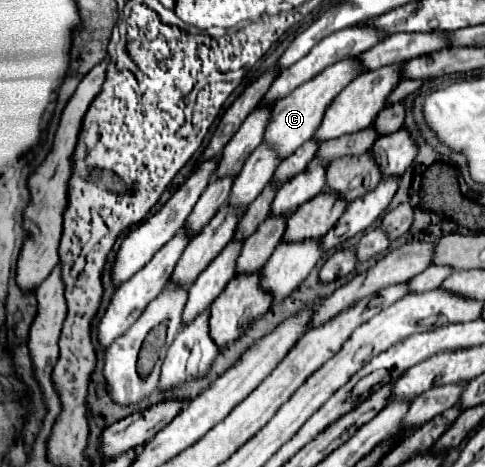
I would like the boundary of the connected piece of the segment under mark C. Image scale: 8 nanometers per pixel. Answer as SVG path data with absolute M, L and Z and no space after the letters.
M346 58L328 66L312 80L300 84L296 90L292 90L292 94L276 102L272 110L272 120L264 134L264 142L270 142L274 150L280 154L280 158L286 158L292 152L296 152L308 138L312 138L312 134L316 134L316 126L320 126L320 118L324 118L324 110L328 110L332 98L340 94L340 90L344 90L344 86L348 86L348 82L352 82L356 76L360 74L356 74L356 66L352 66L352 58Z

